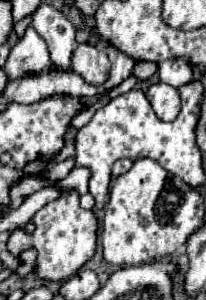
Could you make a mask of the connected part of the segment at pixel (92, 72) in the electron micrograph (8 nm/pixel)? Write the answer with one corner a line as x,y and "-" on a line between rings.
80,43
72,53
72,69
86,83
102,85
110,75
110,61
102,49
90,43

